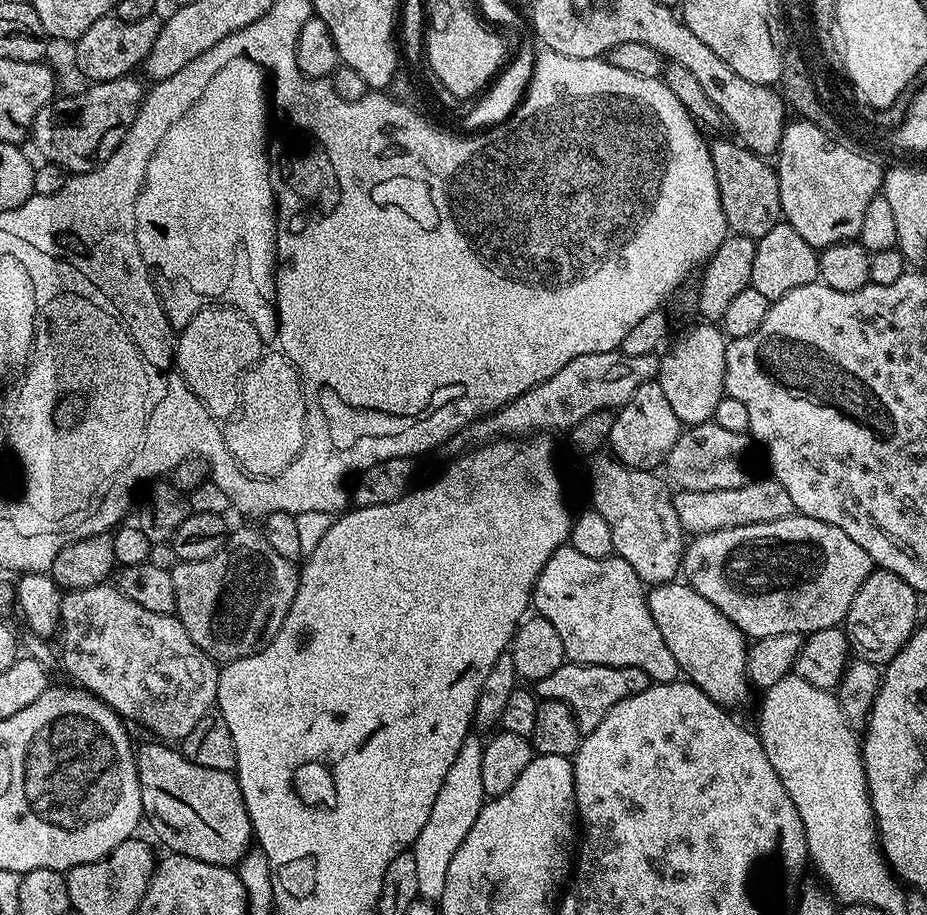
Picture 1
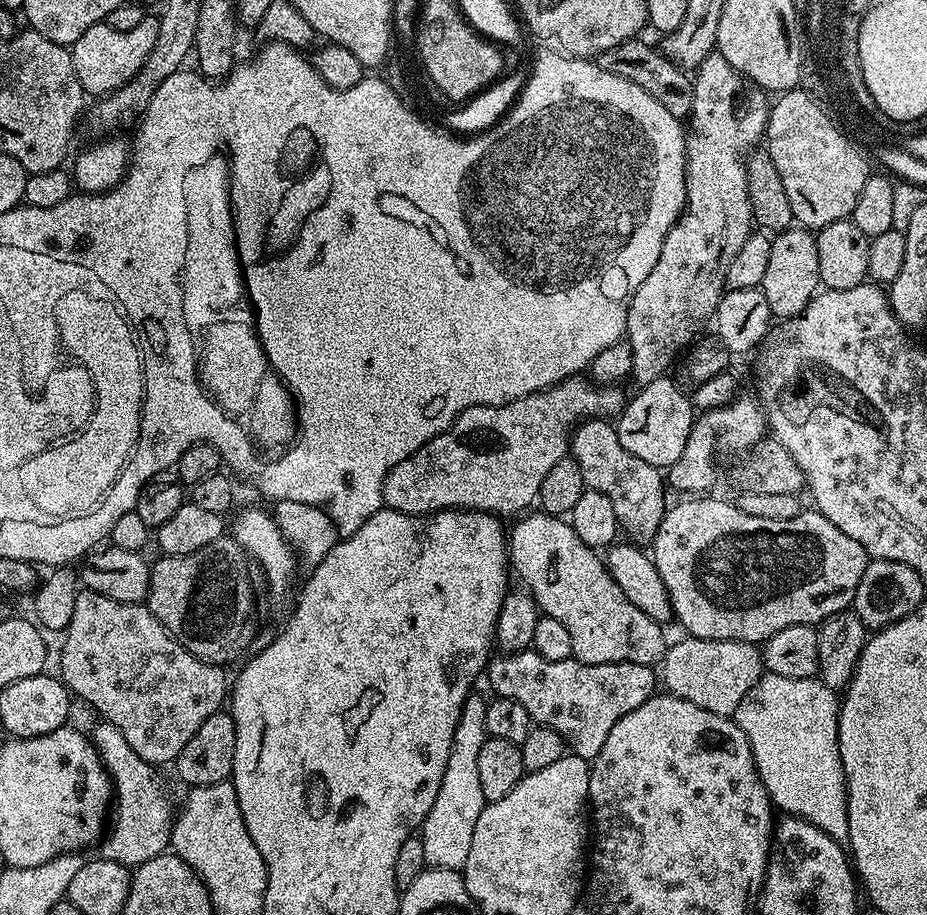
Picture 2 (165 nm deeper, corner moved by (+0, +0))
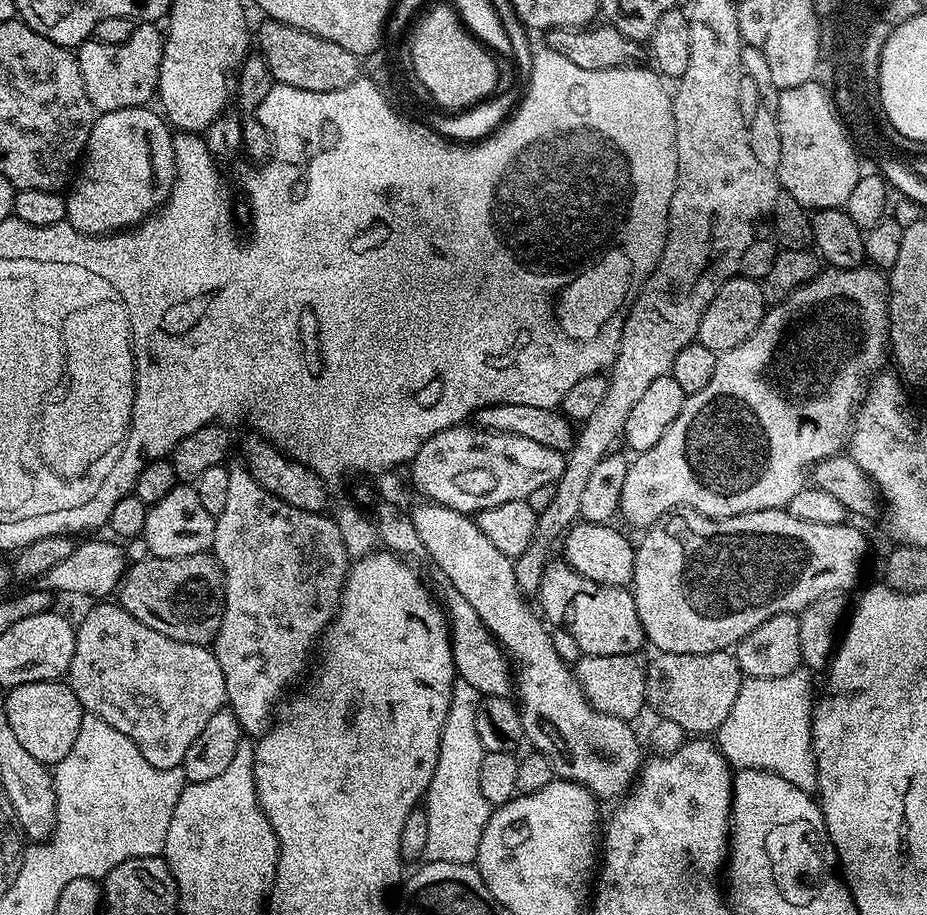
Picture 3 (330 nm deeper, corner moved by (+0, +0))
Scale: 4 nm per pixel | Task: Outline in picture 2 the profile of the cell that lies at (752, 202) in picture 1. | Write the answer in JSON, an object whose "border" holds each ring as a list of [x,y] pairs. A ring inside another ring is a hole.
{"border":[[[633,38],[610,50],[599,52],[594,57],[594,62],[602,70],[610,74],[618,74],[634,82],[634,86],[642,86],[642,90],[646,90],[650,98],[662,102],[662,106],[666,106],[666,110],[670,110],[670,114],[674,114],[676,120],[684,122],[691,117],[693,77],[685,69],[679,68],[676,63],[668,59],[659,47],[651,48],[644,38]]]}

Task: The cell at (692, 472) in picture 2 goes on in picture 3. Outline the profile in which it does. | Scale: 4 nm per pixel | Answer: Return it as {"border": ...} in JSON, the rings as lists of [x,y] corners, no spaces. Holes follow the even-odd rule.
{"border":[[[872,266],[829,267],[827,270],[821,271],[820,275],[814,277],[809,284],[804,284],[784,297],[783,300],[773,303],[765,311],[762,322],[756,327],[754,334],[750,334],[750,338],[746,342],[742,342],[734,350],[719,353],[710,382],[706,382],[706,386],[702,386],[702,390],[698,390],[698,394],[685,396],[684,405],[678,418],[674,418],[674,422],[670,422],[670,430],[666,430],[666,434],[662,434],[662,438],[658,438],[655,446],[650,446],[650,450],[639,453],[635,457],[636,460],[633,459],[629,463],[626,482],[622,485],[622,502],[620,503],[622,520],[640,528],[639,530],[647,530],[657,520],[661,520],[663,516],[677,510],[701,512],[703,516],[713,516],[715,520],[721,520],[738,514],[750,514],[758,510],[787,509],[790,498],[794,498],[794,494],[798,494],[798,490],[805,488],[808,469],[821,460],[839,456],[845,451],[856,409],[864,400],[864,394],[872,382],[872,377],[885,367],[884,356],[886,360],[889,348],[888,281],[885,273]]]}

